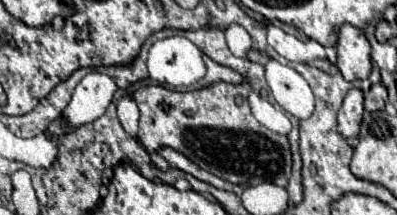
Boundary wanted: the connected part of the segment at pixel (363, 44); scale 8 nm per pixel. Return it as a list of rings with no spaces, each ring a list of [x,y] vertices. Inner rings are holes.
[[[346,23],[340,29],[336,49],[338,49],[336,67],[340,69],[346,81],[368,79],[372,71],[372,57],[370,57],[370,43],[362,29]]]

